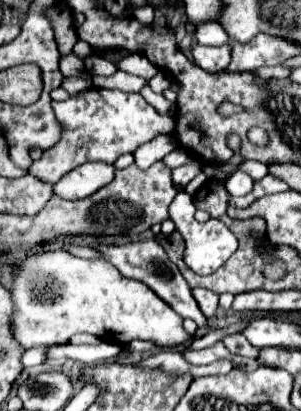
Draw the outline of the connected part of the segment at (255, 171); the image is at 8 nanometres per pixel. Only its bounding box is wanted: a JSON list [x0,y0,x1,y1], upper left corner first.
[237,160,269,180]

